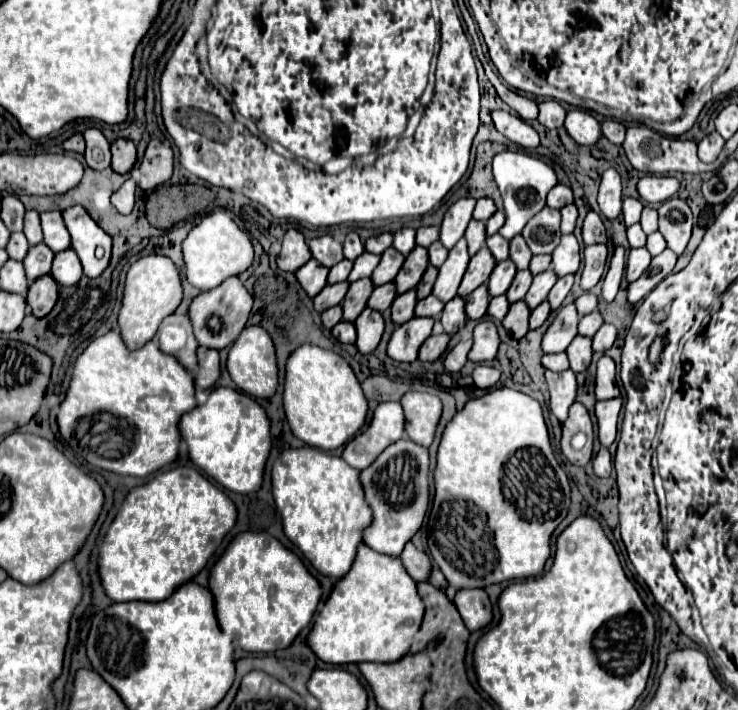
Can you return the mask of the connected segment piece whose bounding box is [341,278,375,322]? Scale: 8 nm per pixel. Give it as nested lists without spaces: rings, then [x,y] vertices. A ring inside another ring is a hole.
[[[363,278],[363,280],[357,280],[349,286],[349,292],[343,300],[343,320],[349,320],[349,322],[355,322],[357,316],[361,314],[361,310],[367,306],[367,300],[369,300],[369,294],[373,292],[373,282],[371,278]]]

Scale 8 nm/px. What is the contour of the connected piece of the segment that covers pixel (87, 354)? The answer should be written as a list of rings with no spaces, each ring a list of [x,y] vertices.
[[[111,330],[91,340],[77,358],[57,422],[63,442],[93,468],[145,478],[177,460],[179,420],[195,406],[193,374],[175,356],[163,354],[157,340],[139,350],[129,350],[121,334]]]

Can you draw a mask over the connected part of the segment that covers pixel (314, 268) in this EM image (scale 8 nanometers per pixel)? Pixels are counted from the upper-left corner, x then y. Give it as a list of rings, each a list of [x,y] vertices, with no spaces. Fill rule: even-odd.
[[[309,260],[305,266],[297,270],[297,280],[303,286],[303,290],[315,298],[327,284],[327,272],[329,268],[321,266],[317,260]]]

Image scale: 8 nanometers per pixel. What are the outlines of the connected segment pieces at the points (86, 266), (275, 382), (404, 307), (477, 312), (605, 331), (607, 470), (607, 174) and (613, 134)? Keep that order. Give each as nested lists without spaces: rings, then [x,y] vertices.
[[[83,206],[63,210],[63,218],[73,238],[73,250],[81,258],[85,276],[101,276],[111,260],[111,236],[93,222]]]
[[[247,326],[239,338],[233,342],[227,358],[227,370],[235,384],[253,398],[271,398],[279,386],[279,370],[277,370],[277,356],[275,344],[269,332],[261,326]]]
[[[409,290],[405,294],[399,294],[391,306],[391,318],[395,324],[403,324],[415,316],[415,304],[417,304],[417,292]]]
[[[479,286],[473,294],[469,294],[465,300],[467,300],[467,318],[471,320],[481,320],[485,314],[487,314],[487,306],[489,306],[489,290],[487,286]]]
[[[603,324],[599,328],[599,332],[593,336],[593,350],[595,352],[605,352],[613,346],[613,342],[617,340],[617,328],[613,324]]]
[[[601,448],[599,454],[593,458],[593,470],[601,478],[607,478],[611,474],[611,470],[613,470],[613,458],[611,458],[609,448]]]
[[[609,168],[603,172],[601,186],[599,186],[599,208],[605,214],[605,218],[615,220],[621,214],[621,176],[615,168]]]
[[[605,120],[603,124],[601,124],[601,128],[603,128],[603,136],[607,138],[607,140],[611,140],[613,144],[623,144],[623,140],[625,140],[625,126],[621,124],[621,122],[617,122],[617,120]]]

